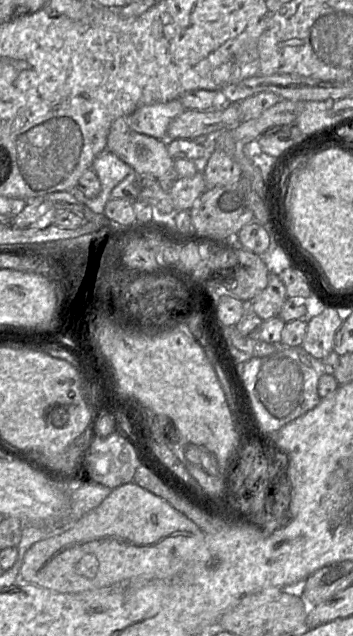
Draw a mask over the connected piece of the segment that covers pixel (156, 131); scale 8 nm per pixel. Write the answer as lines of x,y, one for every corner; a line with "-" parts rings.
179,100
142,106
129,116
128,126
134,132
168,140
169,124
185,110

